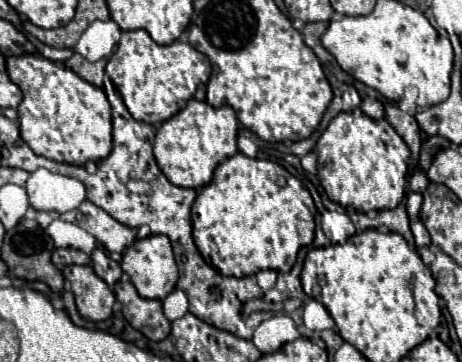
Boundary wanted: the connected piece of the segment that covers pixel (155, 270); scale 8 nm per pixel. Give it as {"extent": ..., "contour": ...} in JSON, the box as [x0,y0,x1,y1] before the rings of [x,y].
{"extent":[120,235,178,301],"contour":[[[150,235],[150,237],[144,237],[144,239],[136,239],[124,251],[124,259],[122,259],[120,265],[122,265],[124,273],[130,277],[130,281],[134,283],[140,297],[162,301],[176,287],[178,267],[176,267],[176,261],[174,261],[170,239],[166,235]]]}

